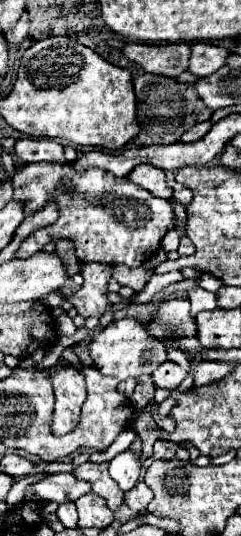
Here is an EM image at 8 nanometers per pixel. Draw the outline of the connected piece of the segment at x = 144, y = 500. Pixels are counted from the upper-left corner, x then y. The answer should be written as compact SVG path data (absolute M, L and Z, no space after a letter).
M138 481L138 483L126 493L124 503L126 503L132 511L146 511L146 507L148 507L148 503L150 503L152 497L154 497L152 489L150 489L146 483Z

